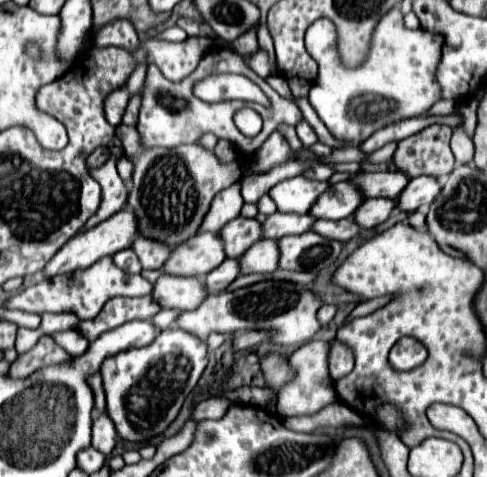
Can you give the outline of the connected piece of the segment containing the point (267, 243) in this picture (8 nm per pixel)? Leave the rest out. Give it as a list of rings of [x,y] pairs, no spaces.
[[[259,240],[251,250],[239,258],[239,274],[267,274],[275,272],[279,262],[279,250],[275,240]]]

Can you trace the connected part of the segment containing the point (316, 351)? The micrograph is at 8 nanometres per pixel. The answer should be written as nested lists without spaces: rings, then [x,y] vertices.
[[[309,340],[301,344],[293,354],[291,354],[291,366],[297,370],[297,376],[293,382],[283,386],[279,392],[279,402],[277,410],[281,416],[307,416],[323,410],[327,404],[337,400],[337,394],[333,392],[331,376],[327,370],[327,352],[329,352],[329,342],[323,340]]]

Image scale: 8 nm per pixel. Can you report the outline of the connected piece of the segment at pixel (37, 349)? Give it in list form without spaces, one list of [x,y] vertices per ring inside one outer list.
[[[41,336],[39,342],[25,354],[19,354],[19,358],[15,362],[11,362],[7,376],[9,378],[27,378],[29,374],[33,374],[35,370],[49,366],[49,364],[59,364],[59,362],[67,362],[71,356],[53,342],[53,338],[49,336]]]

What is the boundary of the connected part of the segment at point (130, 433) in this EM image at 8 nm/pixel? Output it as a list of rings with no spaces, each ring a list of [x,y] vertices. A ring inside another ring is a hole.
[[[167,328],[145,348],[131,348],[107,358],[101,366],[107,412],[123,440],[143,442],[161,434],[177,416],[183,400],[207,366],[207,344],[179,328]],[[171,354],[171,376],[169,360]]]

